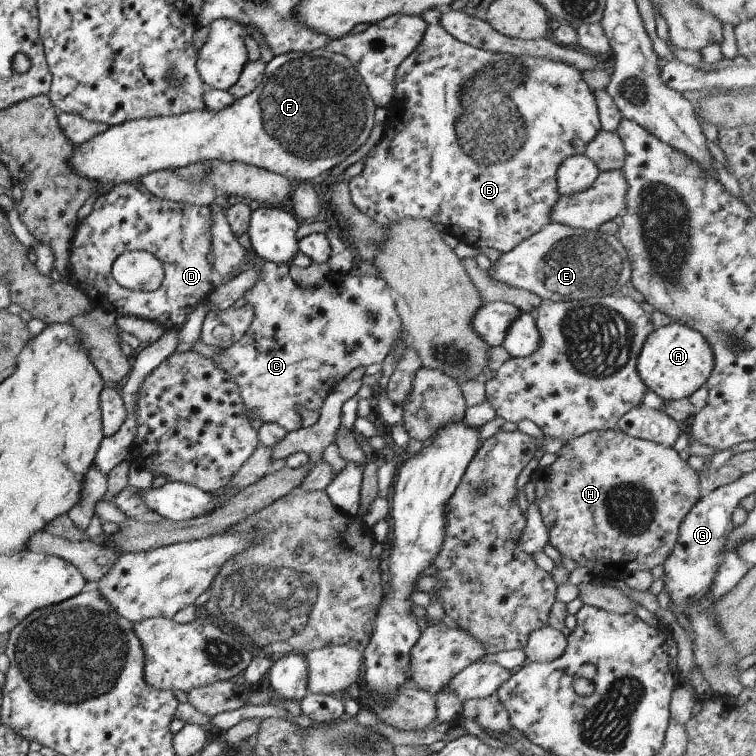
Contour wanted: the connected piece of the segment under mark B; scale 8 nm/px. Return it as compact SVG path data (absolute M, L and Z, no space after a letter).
M433 8L421 14L424 22L427 22L425 35L416 50L398 65L395 72L395 98L392 102L408 102L408 110L400 112L396 118L388 114L386 131L379 144L362 159L365 162L363 171L347 183L349 193L353 205L384 228L404 217L424 217L470 246L481 248L484 252L488 248L496 248L500 253L507 253L518 246L519 242L552 223L550 213L560 198L557 189L560 163L565 158L584 155L592 139L602 130L595 94L586 84L583 74L574 66L528 55L493 53L456 40L441 25L440 17L443 13L444 10Z

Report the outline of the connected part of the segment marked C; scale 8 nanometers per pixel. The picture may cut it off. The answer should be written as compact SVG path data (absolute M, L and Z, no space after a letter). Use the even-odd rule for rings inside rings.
M212 203L209 209L213 220L211 246L214 252L212 265L216 278L224 272L246 270L253 265L261 269L259 281L256 281L243 296L254 307L253 323L238 342L224 350L224 354L212 358L238 383L248 418L248 414L256 410L256 414L264 423L277 422L287 433L298 430L302 427L300 408L320 410L326 397L350 372L361 366L381 364L392 350L402 326L391 288L378 274L357 277L340 271L332 272L328 279L317 287L302 288L290 276L290 264L267 261L256 254L249 256L232 232L224 209L216 203Z

